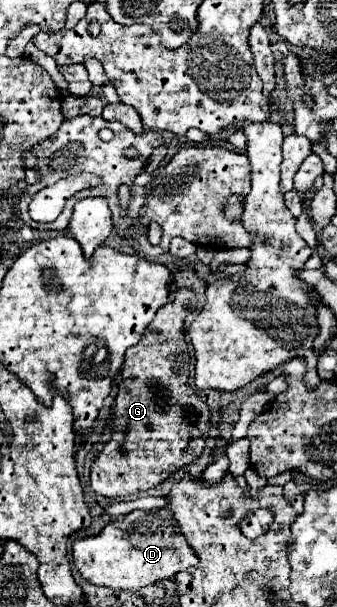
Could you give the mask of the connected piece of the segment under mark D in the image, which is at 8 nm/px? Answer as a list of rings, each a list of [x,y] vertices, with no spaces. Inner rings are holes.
[[[167,509],[133,511],[123,519],[111,521],[99,535],[75,539],[73,561],[83,579],[111,589],[141,589],[175,573],[197,567],[197,555],[185,541],[179,523]]]

